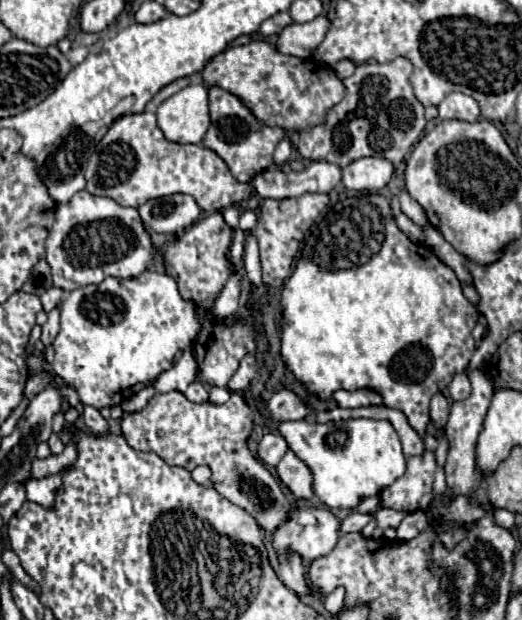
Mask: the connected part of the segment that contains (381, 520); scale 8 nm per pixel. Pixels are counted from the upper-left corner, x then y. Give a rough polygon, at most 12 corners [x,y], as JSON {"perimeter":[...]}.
{"perimeter":[[381,509],[377,515],[377,525],[397,527],[405,513]]}

